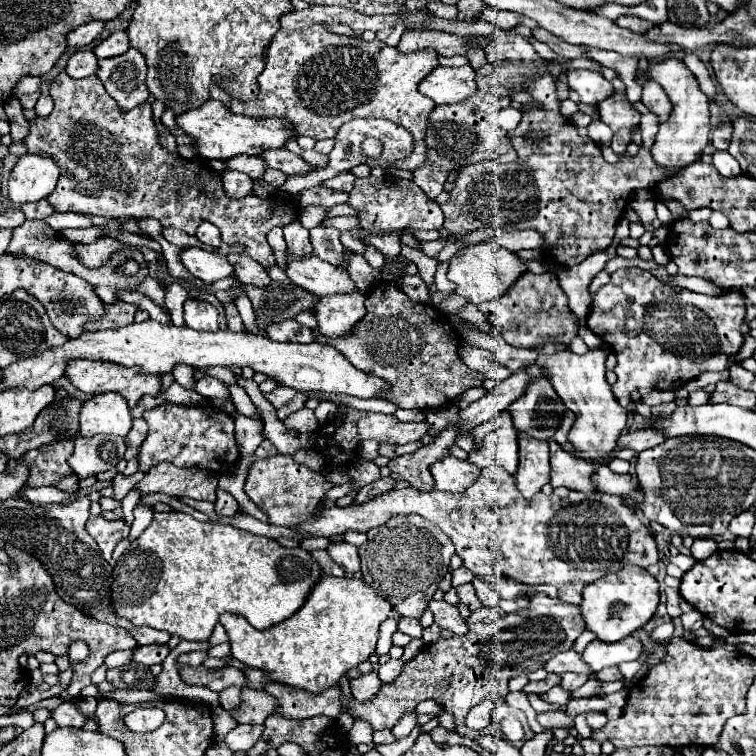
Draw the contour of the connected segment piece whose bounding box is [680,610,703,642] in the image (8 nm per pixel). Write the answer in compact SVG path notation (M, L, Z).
M691 610L688 613L682 614L680 618L683 622L683 638L686 638L688 641L695 642L696 638L692 635L691 629L697 621L702 619L702 617L702 614L696 610Z

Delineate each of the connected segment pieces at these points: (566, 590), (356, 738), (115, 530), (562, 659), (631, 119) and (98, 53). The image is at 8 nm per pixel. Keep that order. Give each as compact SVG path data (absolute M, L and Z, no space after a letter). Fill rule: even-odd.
M581 583L565 585L565 587L561 587L561 589L559 589L557 597L559 597L561 601L567 601L567 603L573 603L573 605L579 605L579 603L581 603L581 599L583 599L583 597L581 597L583 587L585 587L585 585L581 585Z
M353 717L353 727L349 729L349 741L351 741L353 745L373 743L373 741L371 741L371 735L373 735L373 727L371 727L365 719Z
M93 515L87 521L87 531L97 541L103 557L109 563L115 545L129 535L129 527L123 521L105 521L103 517L93 517Z
M573 649L555 655L555 657L547 663L547 671L551 671L551 673L559 673L559 675L565 673L565 671L593 675L593 671L589 669L589 665L585 665L585 661L581 661L581 653L573 651Z
M615 93L611 97L607 97L597 107L601 113L601 121L607 123L613 131L633 129L639 125L641 113L631 107L631 103L627 101L627 97L623 93Z
M113 31L105 41L101 41L93 53L97 59L109 59L109 57L117 57L123 55L129 49L129 41L125 31Z

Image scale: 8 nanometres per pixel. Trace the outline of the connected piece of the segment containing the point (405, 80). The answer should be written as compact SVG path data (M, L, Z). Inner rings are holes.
M311 25L309 29L299 29L299 31L285 31L281 29L269 47L267 53L267 65L263 73L259 75L259 95L253 101L231 101L225 91L213 87L211 97L225 103L233 113L247 115L247 117L285 117L293 123L295 133L313 137L315 141L319 139L331 139L337 135L339 127L345 121L351 121L355 117L381 117L389 119L401 127L405 127L413 137L415 137L415 149L411 157L403 159L399 163L399 169L409 169L415 171L421 167L425 161L425 125L431 109L435 103L419 93L419 83L437 67L439 55L433 51L421 51L421 53L399 53L395 47L389 47L381 43L379 39L365 41L361 37L345 37L345 35L335 35L323 25Z

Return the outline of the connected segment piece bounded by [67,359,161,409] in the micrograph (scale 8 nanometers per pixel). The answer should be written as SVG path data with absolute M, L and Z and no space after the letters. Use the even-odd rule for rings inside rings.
M75 359L69 361L67 365L67 377L71 379L71 383L85 393L105 393L105 391L117 391L121 393L129 407L135 409L139 399L143 399L143 395L153 395L157 397L161 391L161 377L153 375L149 377L147 373L141 373L139 369L129 369L129 367L121 367L121 365L113 365L113 363L103 363L103 361L85 361L85 359Z

